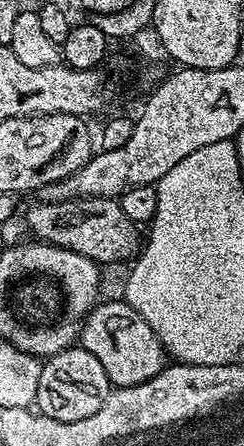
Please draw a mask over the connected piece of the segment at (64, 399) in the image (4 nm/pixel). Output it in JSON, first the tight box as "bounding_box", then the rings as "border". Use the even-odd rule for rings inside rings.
{"bounding_box":[35,344,110,420],"border":[[[74,344],[68,350],[52,354],[41,362],[35,406],[40,414],[51,420],[87,420],[87,416],[95,416],[95,412],[103,408],[110,393],[109,377],[107,372],[103,372],[103,364],[80,344]]]}

